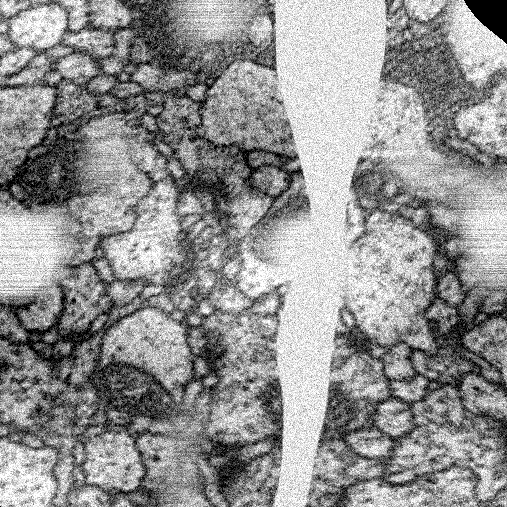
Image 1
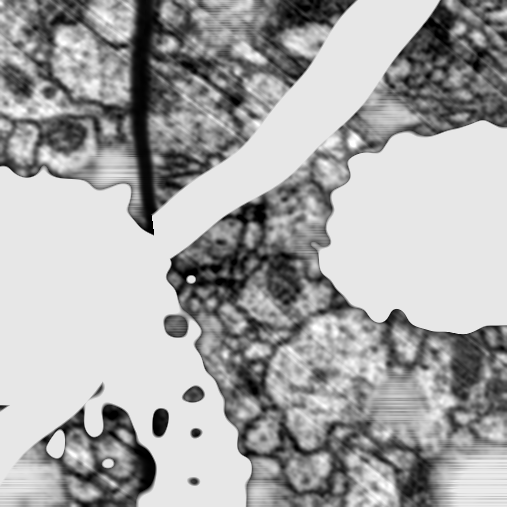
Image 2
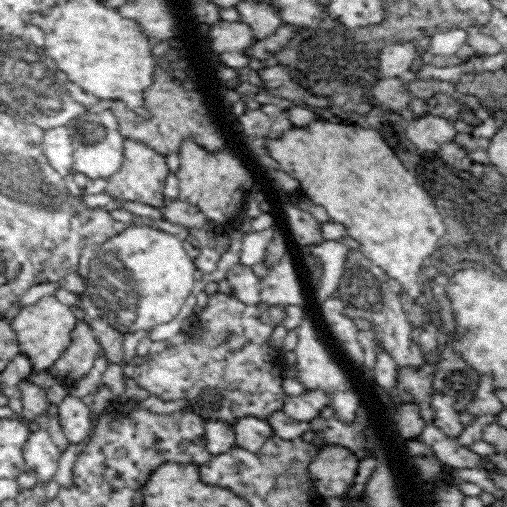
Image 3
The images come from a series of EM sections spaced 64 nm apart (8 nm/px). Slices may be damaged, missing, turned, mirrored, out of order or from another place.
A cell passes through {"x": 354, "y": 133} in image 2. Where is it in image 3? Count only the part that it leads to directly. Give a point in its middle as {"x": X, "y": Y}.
{"x": 300, "y": 117}

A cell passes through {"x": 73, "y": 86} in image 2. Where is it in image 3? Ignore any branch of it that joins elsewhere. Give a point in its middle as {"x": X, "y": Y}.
{"x": 105, "y": 59}

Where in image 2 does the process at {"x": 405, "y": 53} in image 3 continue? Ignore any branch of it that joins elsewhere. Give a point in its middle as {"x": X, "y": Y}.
{"x": 400, "y": 68}

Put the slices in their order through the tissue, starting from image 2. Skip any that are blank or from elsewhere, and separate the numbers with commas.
2, 1, 3

